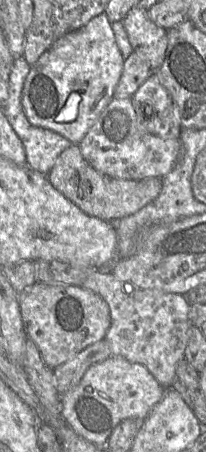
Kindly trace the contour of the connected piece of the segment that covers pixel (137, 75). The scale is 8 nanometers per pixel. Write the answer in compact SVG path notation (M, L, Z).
M135 51L125 59L122 75L114 91L114 98L131 98L154 71Z

